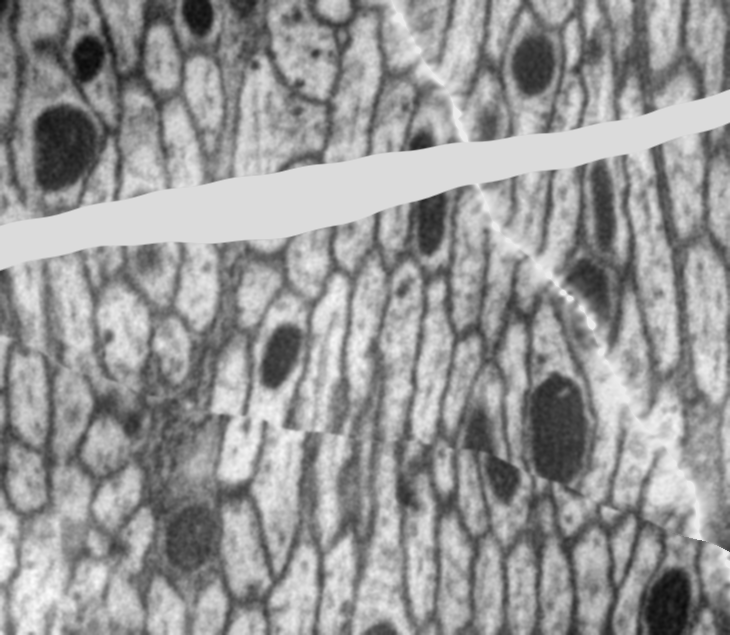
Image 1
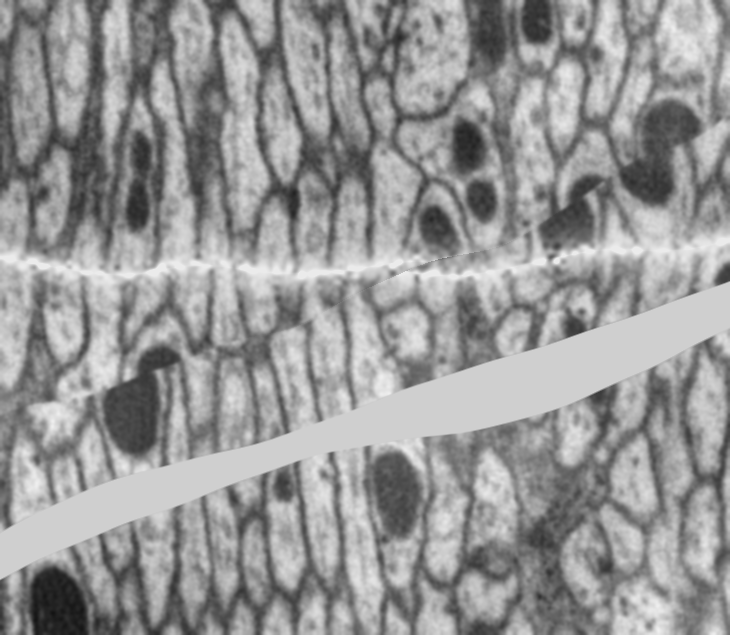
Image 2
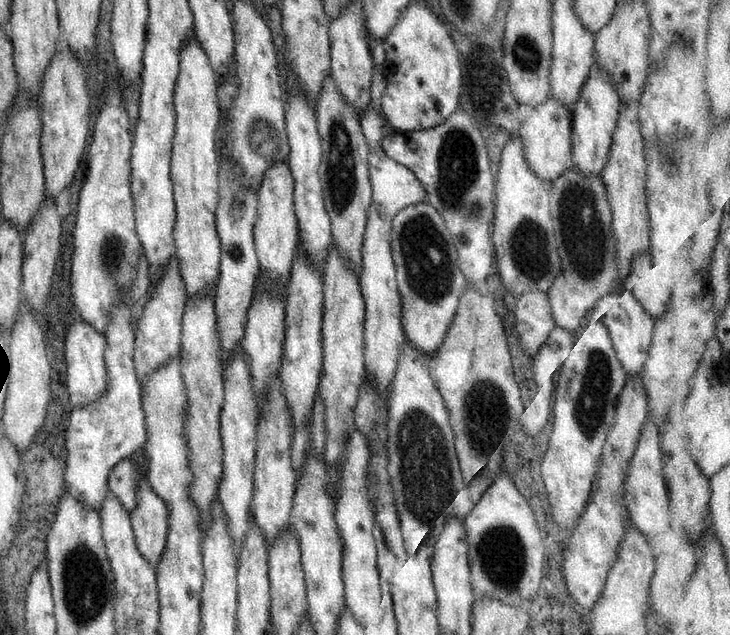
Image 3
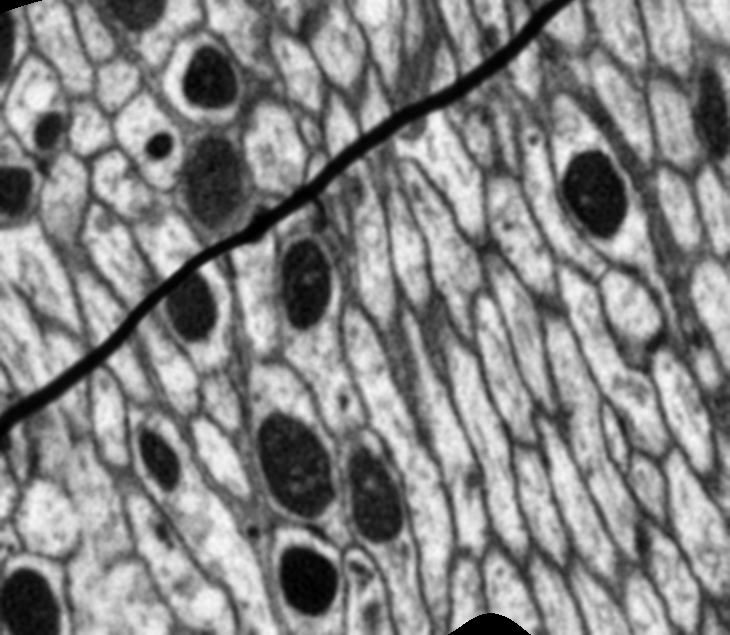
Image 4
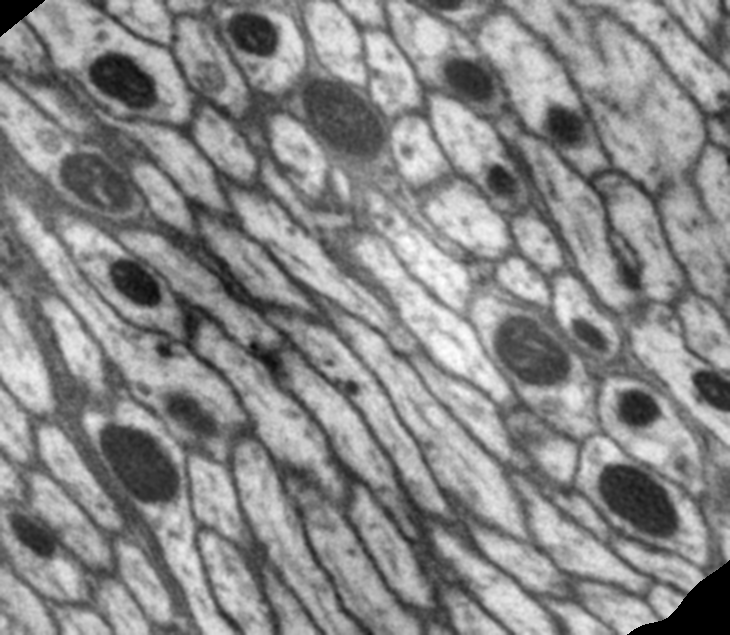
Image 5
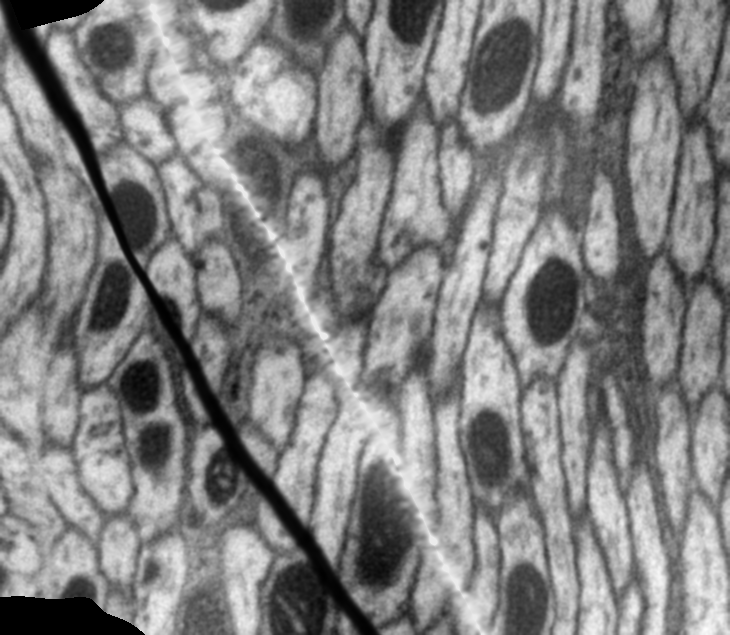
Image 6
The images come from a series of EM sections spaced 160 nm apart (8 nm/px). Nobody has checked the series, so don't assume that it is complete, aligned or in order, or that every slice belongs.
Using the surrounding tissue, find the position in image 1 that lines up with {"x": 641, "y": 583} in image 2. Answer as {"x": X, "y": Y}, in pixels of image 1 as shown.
{"x": 87, "y": 579}

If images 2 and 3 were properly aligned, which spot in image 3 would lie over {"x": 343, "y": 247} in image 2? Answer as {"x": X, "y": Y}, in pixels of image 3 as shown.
{"x": 335, "y": 257}

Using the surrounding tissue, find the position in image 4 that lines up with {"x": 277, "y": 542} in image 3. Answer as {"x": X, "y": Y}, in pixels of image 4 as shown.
{"x": 528, "y": 501}

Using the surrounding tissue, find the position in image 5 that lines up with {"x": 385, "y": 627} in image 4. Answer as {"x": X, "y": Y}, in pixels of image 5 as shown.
{"x": 641, "y": 506}

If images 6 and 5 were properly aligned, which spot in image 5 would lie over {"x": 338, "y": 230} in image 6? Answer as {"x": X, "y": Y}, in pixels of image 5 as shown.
{"x": 305, "y": 219}

